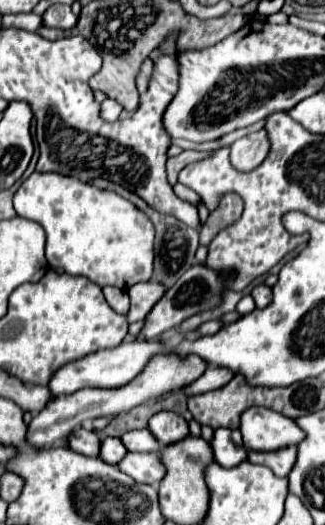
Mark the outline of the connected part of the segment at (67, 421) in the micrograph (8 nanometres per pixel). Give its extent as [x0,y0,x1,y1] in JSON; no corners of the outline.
[27,356,205,448]

